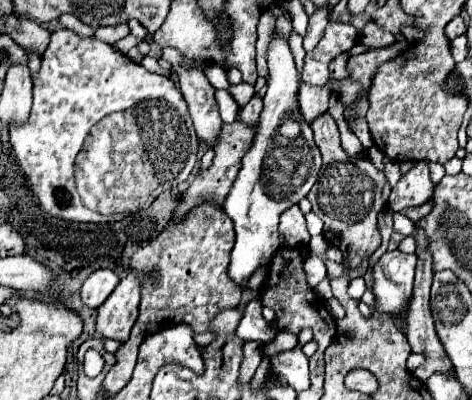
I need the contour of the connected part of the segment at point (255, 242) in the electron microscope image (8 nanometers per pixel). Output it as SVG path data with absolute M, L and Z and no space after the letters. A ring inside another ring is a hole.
M277 30L271 34L265 58L269 66L269 80L263 110L257 122L257 134L253 146L243 156L241 170L223 206L225 214L233 220L237 234L229 264L229 276L235 284L241 284L259 266L269 264L281 246L277 232L279 216L307 196L321 168L321 154L313 140L313 132L309 122L301 118L301 110L297 106L297 86L301 84L301 74L295 68L289 42L277 34Z

